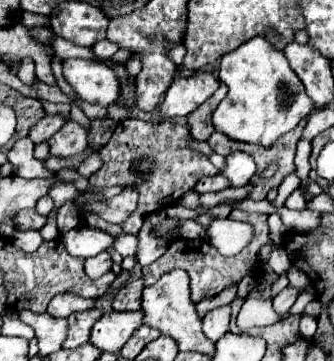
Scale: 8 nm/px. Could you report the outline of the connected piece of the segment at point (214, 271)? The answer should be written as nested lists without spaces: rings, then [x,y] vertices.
[[[232,210],[230,218],[232,220],[244,220],[244,222],[254,226],[254,236],[252,236],[250,244],[240,254],[236,254],[232,258],[226,258],[226,256],[218,254],[218,250],[208,240],[184,240],[184,238],[178,238],[168,246],[168,250],[166,250],[166,254],[162,258],[158,258],[150,266],[142,268],[144,286],[148,286],[148,280],[158,280],[164,272],[170,272],[174,268],[182,268],[182,270],[188,272],[192,302],[200,302],[202,298],[210,298],[216,292],[222,292],[222,290],[226,290],[230,286],[236,286],[244,276],[250,274],[252,266],[254,268],[260,266],[260,260],[258,260],[260,248],[266,246],[270,242],[270,238],[268,238],[268,226],[266,226],[268,216],[266,214],[250,214],[250,212],[242,212],[242,210]]]

